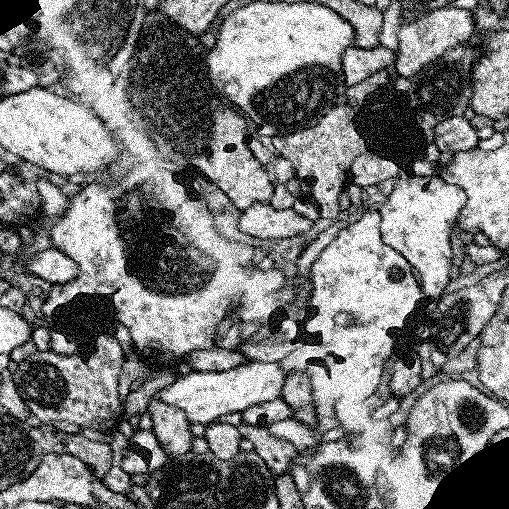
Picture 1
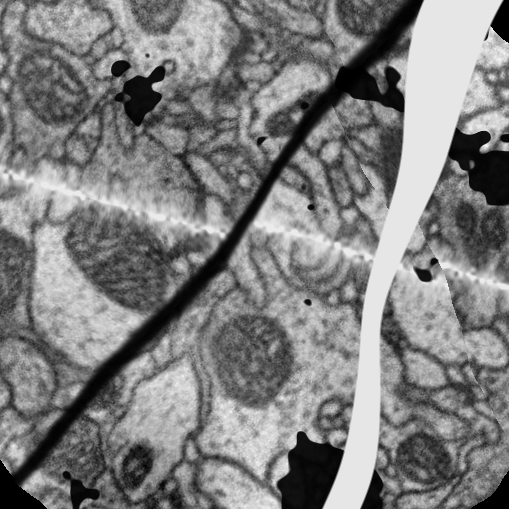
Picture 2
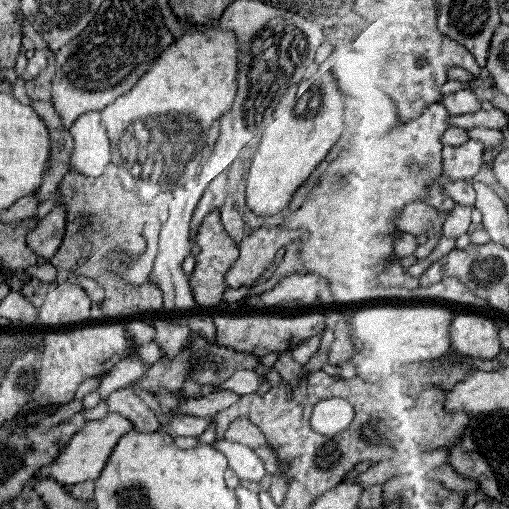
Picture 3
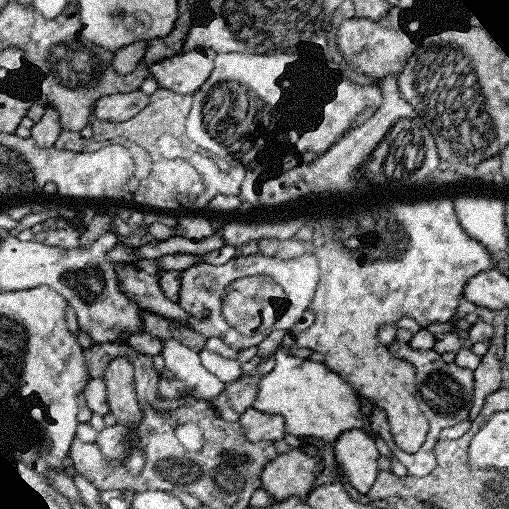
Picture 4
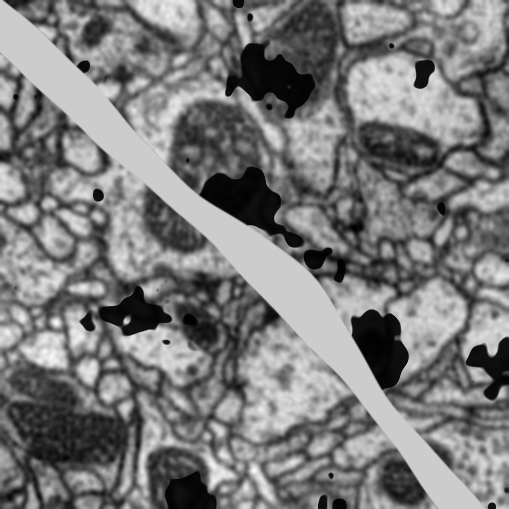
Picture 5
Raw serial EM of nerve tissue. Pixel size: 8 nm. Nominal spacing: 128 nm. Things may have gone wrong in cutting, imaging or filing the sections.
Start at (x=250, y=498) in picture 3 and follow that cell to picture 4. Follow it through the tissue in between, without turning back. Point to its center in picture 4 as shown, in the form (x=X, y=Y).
(x=225, y=471)

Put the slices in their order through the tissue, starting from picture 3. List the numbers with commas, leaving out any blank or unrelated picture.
3, 4, 2, 1, 5

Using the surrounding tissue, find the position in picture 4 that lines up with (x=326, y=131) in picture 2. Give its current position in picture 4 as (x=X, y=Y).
(x=136, y=331)

